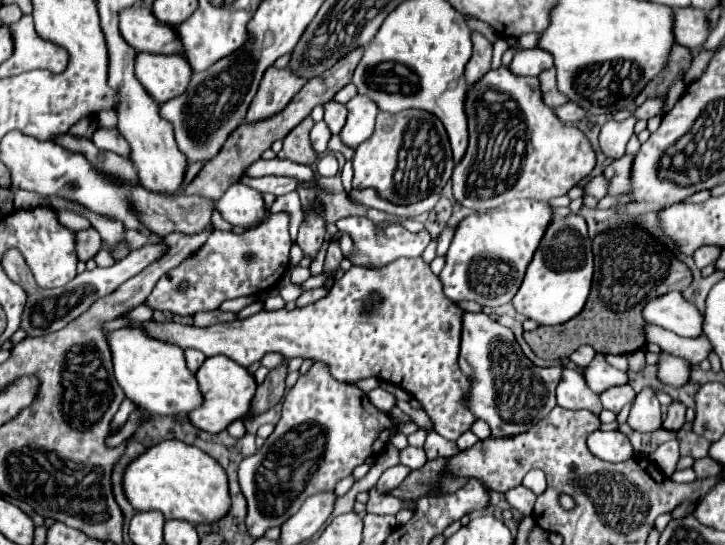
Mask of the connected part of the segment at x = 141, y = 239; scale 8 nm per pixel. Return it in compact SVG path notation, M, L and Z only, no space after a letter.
M128 230L126 232L126 244L128 244L128 250L138 250L138 248L144 248L146 244L158 244L162 238L160 236L154 236L154 232L150 232L148 236L138 232L138 230Z

